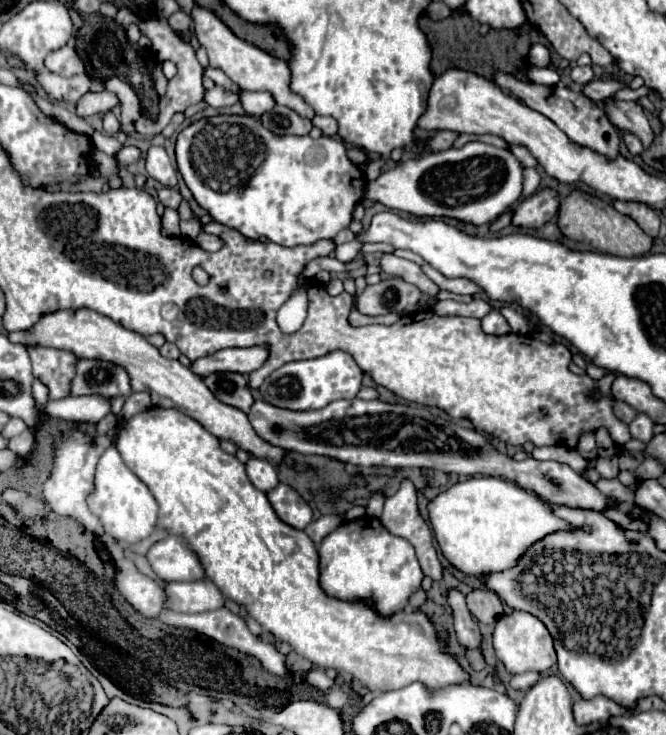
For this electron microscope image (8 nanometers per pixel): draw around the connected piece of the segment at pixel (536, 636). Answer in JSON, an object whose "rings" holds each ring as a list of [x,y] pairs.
{"rings":[[[515,610],[507,616],[501,616],[493,632],[493,646],[495,646],[497,658],[505,664],[505,668],[511,674],[523,674],[529,670],[547,672],[557,664],[557,652],[549,630],[545,628],[545,624],[541,624],[541,620],[537,620],[537,616],[529,612]]]}

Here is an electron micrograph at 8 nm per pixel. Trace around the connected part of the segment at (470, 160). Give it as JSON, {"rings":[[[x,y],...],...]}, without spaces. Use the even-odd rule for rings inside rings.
{"rings":[[[467,142],[461,148],[449,148],[441,152],[431,152],[419,158],[411,158],[399,162],[393,170],[383,172],[375,182],[369,182],[365,188],[365,196],[385,204],[389,210],[407,212],[415,218],[453,218],[463,224],[483,226],[499,218],[505,210],[509,210],[521,196],[523,188],[523,164],[511,154],[507,148],[497,148],[485,142]]]}

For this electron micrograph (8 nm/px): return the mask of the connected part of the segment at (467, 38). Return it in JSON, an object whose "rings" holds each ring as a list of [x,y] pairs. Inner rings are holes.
{"rings":[[[423,14],[419,18],[419,28],[425,32],[429,46],[431,46],[431,72],[433,74],[441,74],[447,68],[463,68],[463,70],[471,70],[475,74],[485,76],[487,80],[493,80],[495,72],[509,72],[515,74],[515,54],[517,58],[525,58],[529,46],[533,42],[543,42],[547,44],[545,36],[541,36],[535,28],[515,34],[513,30],[494,30],[490,29],[487,36],[479,36],[477,30],[470,27],[480,27],[478,22],[469,20],[467,16],[449,16],[445,20],[431,20],[427,14]]]}

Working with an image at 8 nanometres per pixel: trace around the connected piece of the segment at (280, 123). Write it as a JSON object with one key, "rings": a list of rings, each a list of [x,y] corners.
{"rings":[[[275,106],[273,110],[265,112],[261,116],[261,122],[275,134],[309,134],[313,128],[311,120],[285,106]]]}

